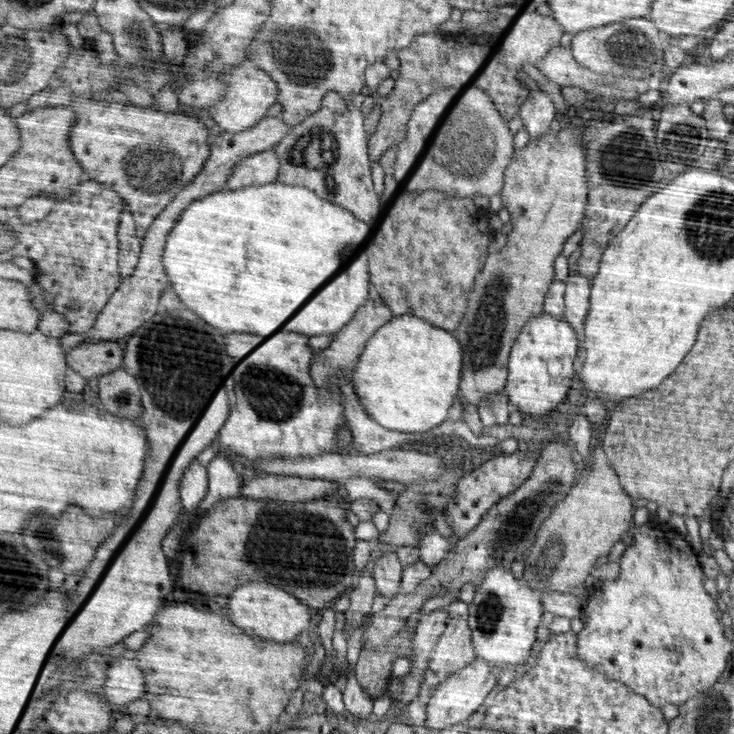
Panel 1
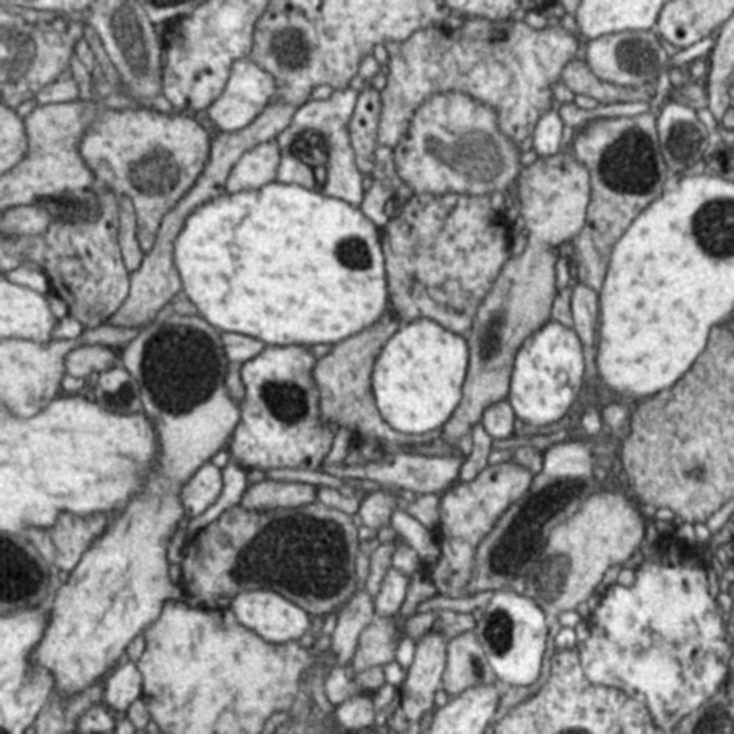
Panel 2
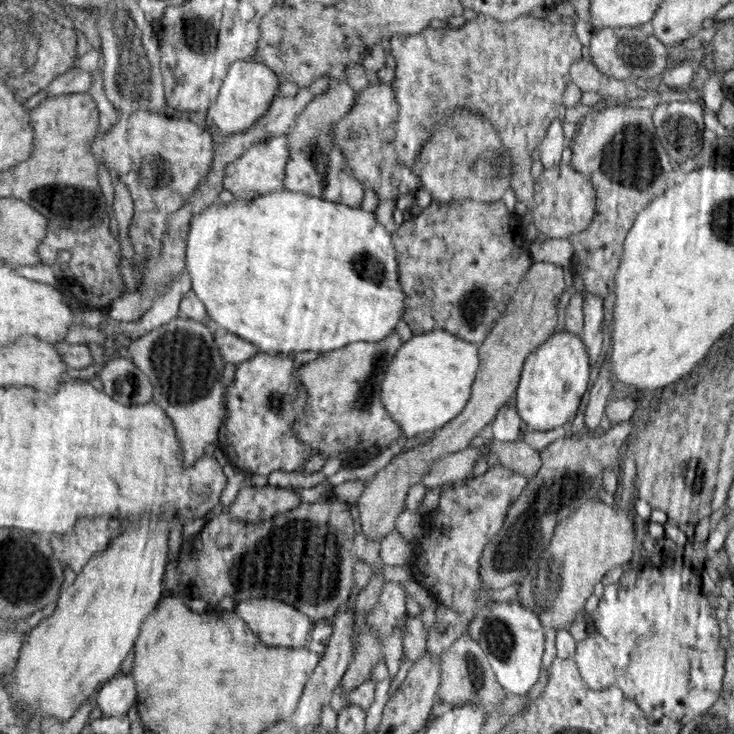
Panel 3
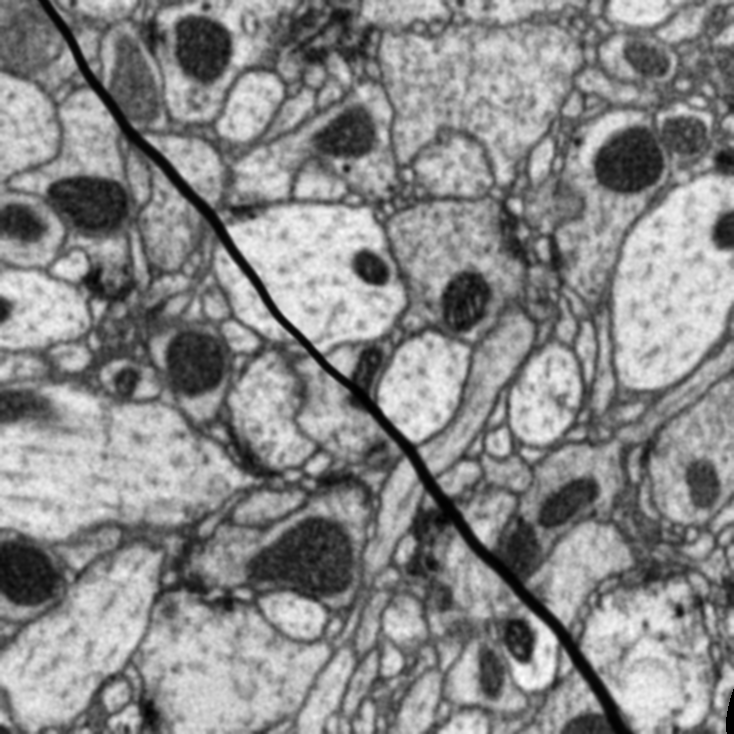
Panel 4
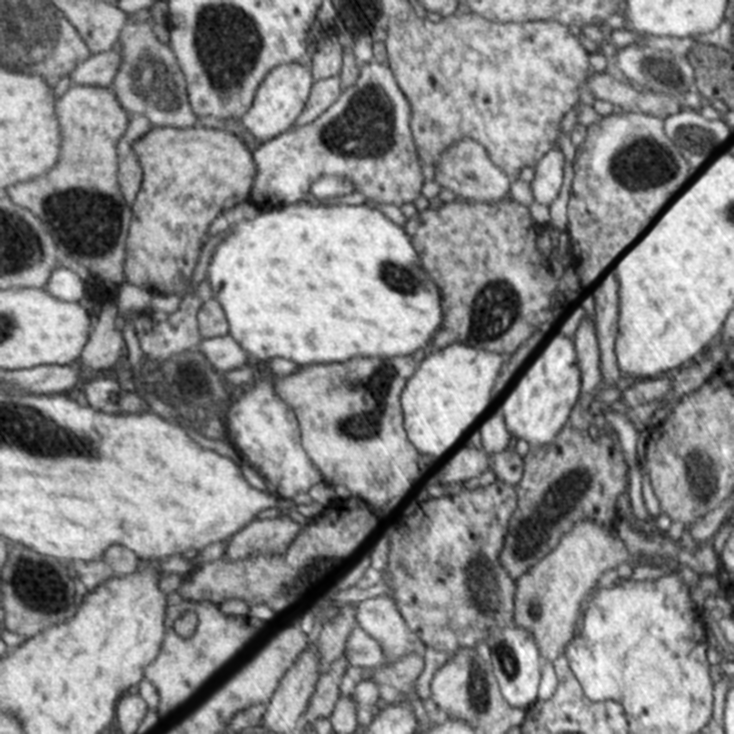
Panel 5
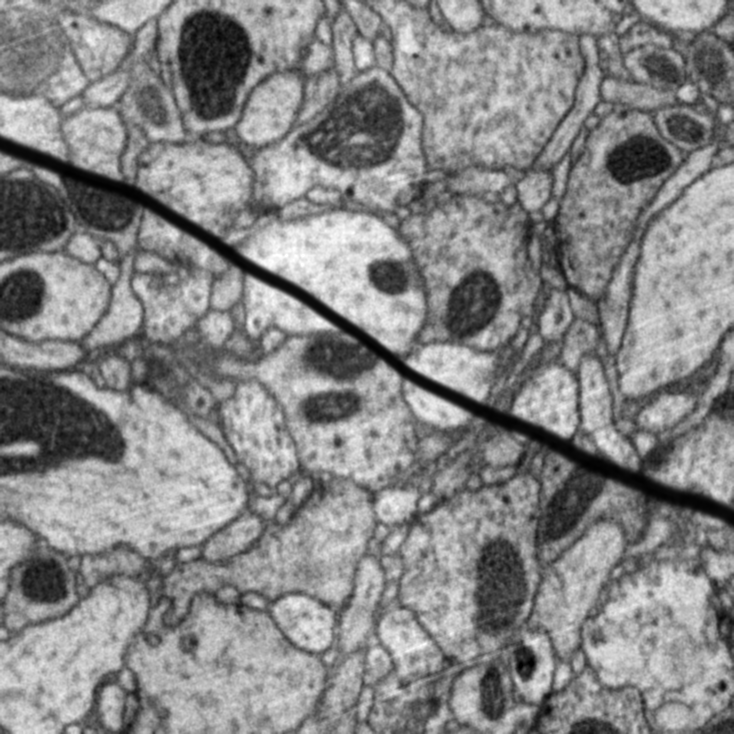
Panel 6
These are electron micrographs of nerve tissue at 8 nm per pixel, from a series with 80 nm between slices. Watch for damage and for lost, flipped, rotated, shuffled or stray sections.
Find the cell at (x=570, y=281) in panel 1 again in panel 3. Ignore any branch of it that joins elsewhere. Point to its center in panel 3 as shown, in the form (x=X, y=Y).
(x=592, y=335)

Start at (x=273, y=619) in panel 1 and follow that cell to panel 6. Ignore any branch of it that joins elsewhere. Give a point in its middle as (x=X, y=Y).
(x=311, y=626)

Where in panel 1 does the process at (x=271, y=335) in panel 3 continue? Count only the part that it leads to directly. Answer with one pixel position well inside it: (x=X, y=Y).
(x=275, y=260)

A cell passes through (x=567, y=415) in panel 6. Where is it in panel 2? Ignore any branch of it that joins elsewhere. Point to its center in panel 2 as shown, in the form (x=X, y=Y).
(x=548, y=372)

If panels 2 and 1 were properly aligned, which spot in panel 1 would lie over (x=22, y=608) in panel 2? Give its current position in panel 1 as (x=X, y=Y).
(x=27, y=617)

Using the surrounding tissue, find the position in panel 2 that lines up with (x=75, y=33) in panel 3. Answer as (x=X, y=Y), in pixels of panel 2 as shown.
(x=79, y=36)

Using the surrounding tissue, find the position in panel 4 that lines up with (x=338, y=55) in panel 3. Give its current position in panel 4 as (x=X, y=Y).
(x=332, y=61)

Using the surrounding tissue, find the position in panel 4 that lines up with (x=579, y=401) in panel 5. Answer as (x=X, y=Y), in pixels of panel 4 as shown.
(x=584, y=417)

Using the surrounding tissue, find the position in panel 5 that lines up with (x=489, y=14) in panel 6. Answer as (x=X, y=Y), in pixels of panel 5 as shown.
(x=474, y=1)

